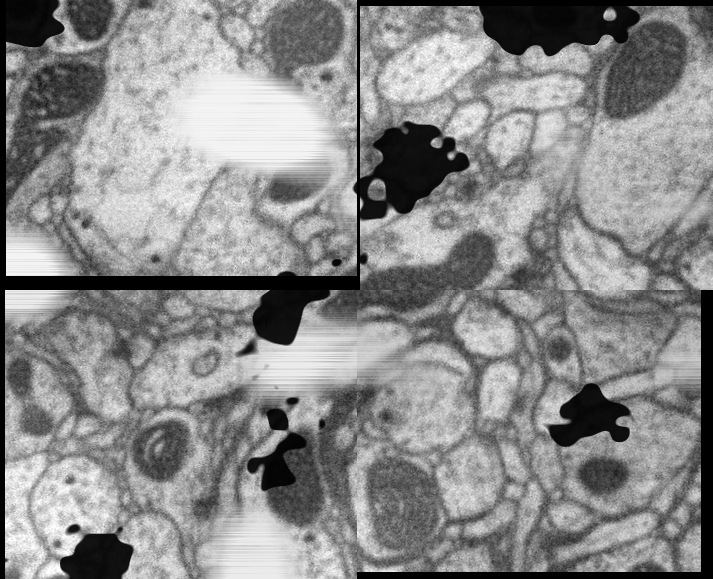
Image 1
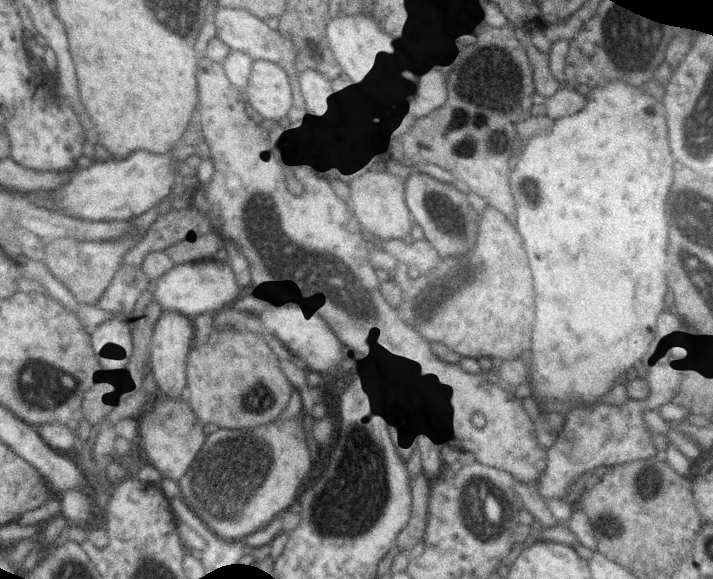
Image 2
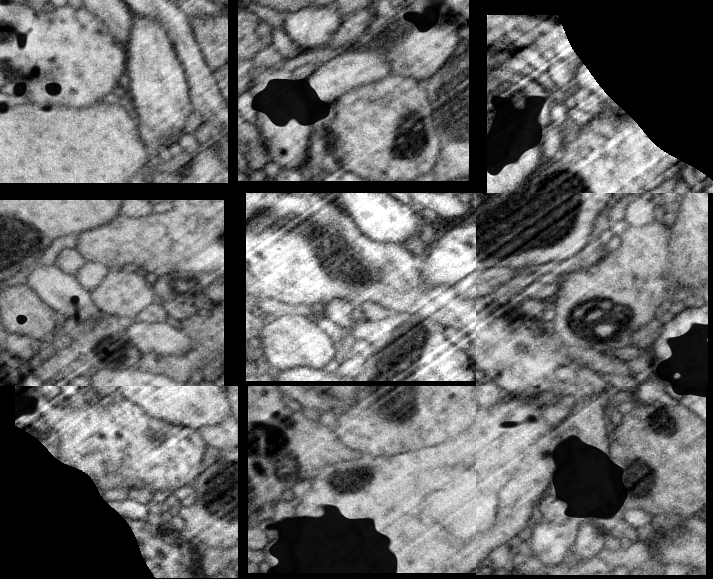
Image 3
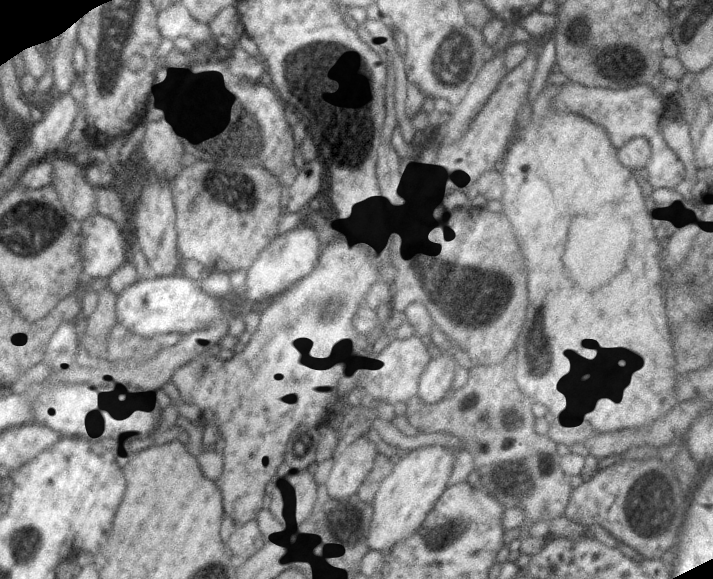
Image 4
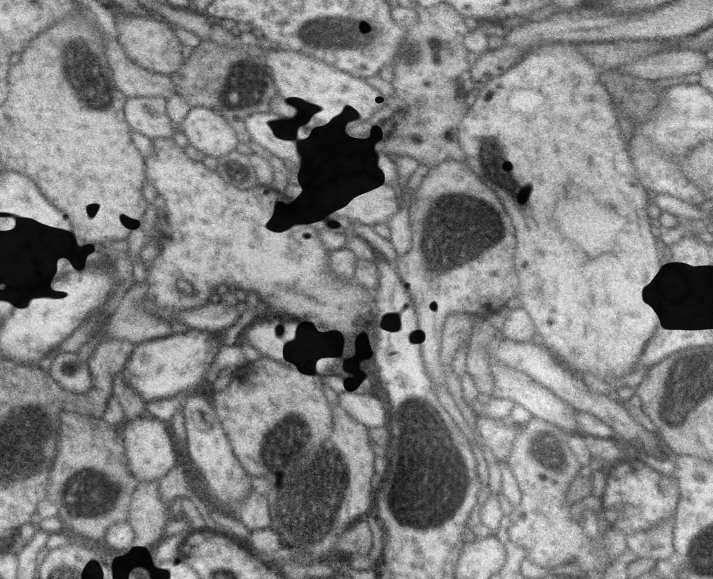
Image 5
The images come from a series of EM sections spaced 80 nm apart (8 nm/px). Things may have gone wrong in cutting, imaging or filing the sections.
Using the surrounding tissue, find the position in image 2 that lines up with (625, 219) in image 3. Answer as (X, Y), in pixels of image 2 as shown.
(399, 570)

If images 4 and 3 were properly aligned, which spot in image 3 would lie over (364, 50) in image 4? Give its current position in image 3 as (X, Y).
(583, 230)

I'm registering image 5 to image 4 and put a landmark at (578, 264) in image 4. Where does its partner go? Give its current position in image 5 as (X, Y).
(567, 212)

